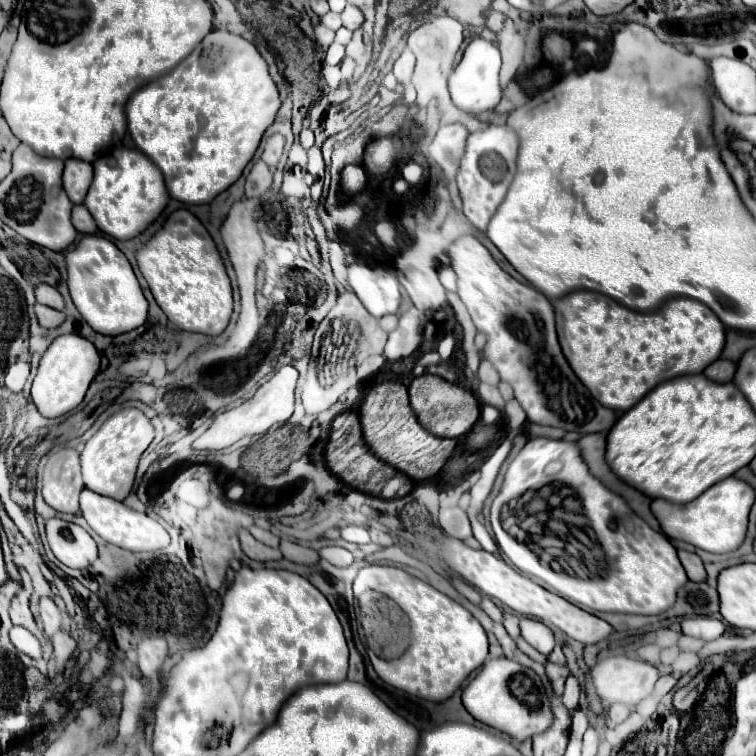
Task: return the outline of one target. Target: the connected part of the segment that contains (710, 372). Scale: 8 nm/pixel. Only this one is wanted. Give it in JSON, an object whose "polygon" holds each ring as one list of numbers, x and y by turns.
{"polygon":[[716,360,712,362,706,370,704,370,704,376,708,376,710,380,716,380,716,382,732,382,736,374,736,364,732,360]]}

